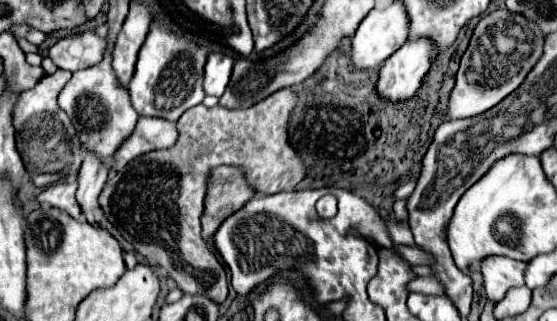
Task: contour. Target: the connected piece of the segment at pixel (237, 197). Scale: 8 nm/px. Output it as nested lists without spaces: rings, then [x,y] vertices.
[[[217,167],[209,179],[209,191],[205,199],[203,237],[209,239],[219,225],[235,211],[245,207],[257,191],[247,183],[241,167]]]

